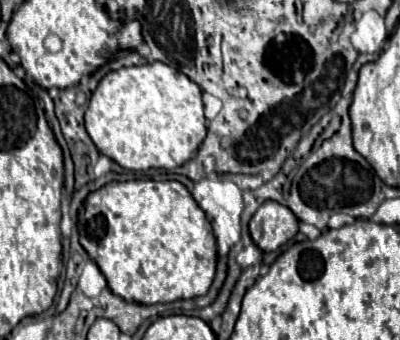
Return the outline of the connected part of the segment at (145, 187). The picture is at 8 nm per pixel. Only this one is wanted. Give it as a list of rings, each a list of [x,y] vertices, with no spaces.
[[[135,179],[125,183],[107,183],[87,195],[79,213],[79,241],[87,255],[97,263],[109,289],[125,301],[143,305],[171,303],[205,295],[215,277],[217,243],[209,219],[199,209],[191,193],[176,180]]]

